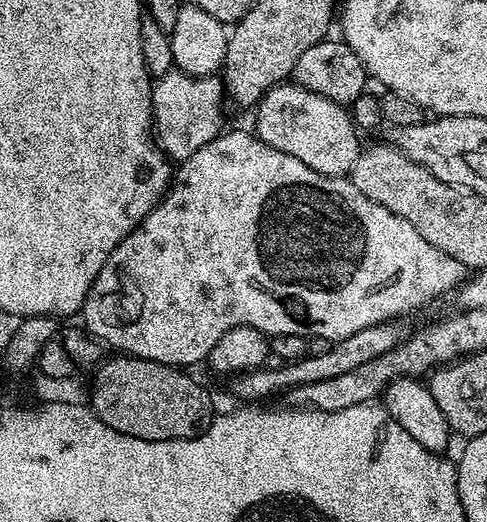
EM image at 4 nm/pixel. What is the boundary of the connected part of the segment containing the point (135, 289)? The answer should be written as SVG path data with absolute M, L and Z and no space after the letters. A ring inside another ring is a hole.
M229 130L221 132L209 144L197 148L193 156L178 163L163 201L144 216L143 221L121 240L121 244L117 244L115 251L105 260L97 280L83 301L81 311L82 329L102 342L104 347L111 349L112 346L115 349L112 351L150 362L160 362L166 366L192 368L198 362L206 363L211 357L213 344L217 344L225 332L238 326L257 328L268 336L288 334L306 339L325 337L332 343L345 340L345 336L353 336L353 332L361 332L361 328L402 319L402 314L429 305L434 298L449 293L451 289L452 293L468 277L469 267L461 264L461 260L453 260L453 256L441 252L441 248L433 248L433 244L429 244L429 240L425 240L425 236L421 236L421 232L417 232L409 220L369 200L365 192L351 183L350 177L330 178L321 172L313 172L313 168L309 168L309 164L301 164L297 156L289 156L289 152L281 152L265 144L254 133Z

